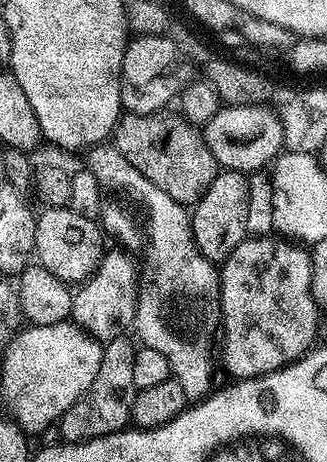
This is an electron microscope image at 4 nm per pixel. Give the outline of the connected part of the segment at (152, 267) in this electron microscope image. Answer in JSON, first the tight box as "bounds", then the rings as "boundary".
{"bounds":[88,143,220,399],"boundary":[[[113,143],[93,146],[88,156],[88,168],[102,187],[101,228],[120,240],[117,242],[127,250],[139,249],[145,276],[150,276],[150,281],[143,280],[139,286],[133,323],[133,328],[138,329],[137,340],[168,359],[170,376],[184,387],[186,398],[201,399],[211,392],[210,376],[214,373],[210,353],[201,345],[202,316],[206,313],[206,300],[213,289],[215,292],[220,279],[215,266],[199,253],[194,243],[191,214],[187,206],[164,195],[156,183],[148,183]]]}

